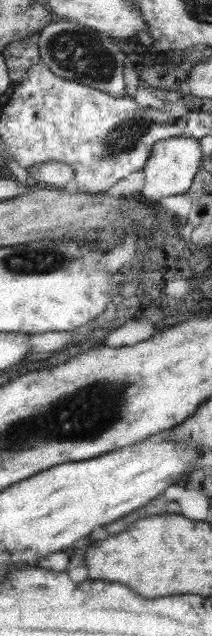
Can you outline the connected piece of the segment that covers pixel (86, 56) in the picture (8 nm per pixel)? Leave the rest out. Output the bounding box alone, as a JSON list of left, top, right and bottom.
[34,20,124,97]

